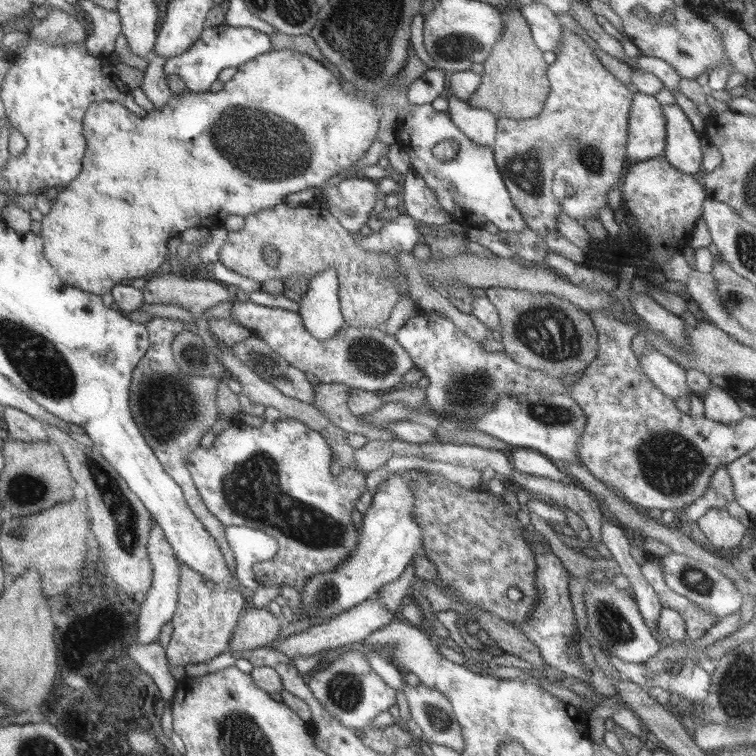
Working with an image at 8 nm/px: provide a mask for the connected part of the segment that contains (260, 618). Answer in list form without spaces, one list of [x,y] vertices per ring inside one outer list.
[[[250,605],[239,620],[230,649],[248,652],[254,648],[269,646],[279,638],[283,624],[281,617],[276,617],[268,608],[261,609]]]

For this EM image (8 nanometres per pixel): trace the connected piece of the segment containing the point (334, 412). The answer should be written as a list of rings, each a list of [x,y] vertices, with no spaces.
[[[318,384],[314,386],[312,405],[325,414],[338,428],[347,433],[363,434],[368,439],[368,434],[374,428],[350,412],[346,405],[350,390],[352,389],[346,384]]]

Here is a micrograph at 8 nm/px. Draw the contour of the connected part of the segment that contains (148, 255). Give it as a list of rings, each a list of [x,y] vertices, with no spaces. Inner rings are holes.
[[[285,49],[282,51],[271,51],[266,55],[261,55],[257,59],[249,60],[248,63],[237,67],[236,74],[224,83],[222,90],[218,92],[205,93],[182,93],[175,94],[169,104],[160,110],[154,109],[145,117],[140,117],[137,113],[130,112],[125,105],[102,101],[93,103],[86,111],[84,118],[84,135],[88,142],[85,150],[85,158],[80,174],[72,183],[65,186],[63,192],[58,193],[53,200],[52,208],[41,220],[40,236],[44,246],[45,257],[48,258],[54,269],[57,269],[58,276],[67,285],[74,285],[74,288],[97,293],[99,296],[105,295],[124,279],[148,278],[150,272],[156,272],[166,254],[168,254],[168,240],[178,237],[180,232],[187,228],[206,227],[213,230],[223,226],[224,220],[230,214],[239,214],[249,217],[283,203],[285,196],[306,188],[320,187],[332,176],[347,171],[354,165],[360,156],[370,148],[374,142],[378,128],[378,114],[374,110],[372,97],[368,94],[355,90],[354,94],[344,92],[335,72],[327,63],[322,63],[313,57]]]

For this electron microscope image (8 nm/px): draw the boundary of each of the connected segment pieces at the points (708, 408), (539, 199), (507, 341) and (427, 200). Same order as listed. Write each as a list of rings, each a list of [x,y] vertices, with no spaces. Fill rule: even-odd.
[[[710,386],[702,400],[705,417],[720,424],[736,424],[746,416],[734,398],[719,387]]]
[[[564,27],[561,47],[558,50],[554,50],[556,60],[554,60],[554,63],[549,64],[548,77],[552,86],[550,87],[549,96],[545,100],[545,106],[541,110],[541,114],[536,116],[536,118],[529,118],[528,120],[512,120],[511,118],[499,116],[497,119],[495,143],[492,146],[494,160],[500,166],[502,174],[504,174],[505,187],[508,189],[510,196],[513,197],[513,203],[516,204],[522,216],[525,217],[527,226],[535,230],[539,235],[545,235],[550,231],[558,231],[558,213],[571,216],[582,224],[585,224],[585,219],[590,216],[595,215],[599,219],[597,215],[598,208],[607,207],[606,193],[613,188],[619,188],[622,182],[622,172],[624,172],[624,164],[626,164],[626,142],[628,142],[628,114],[630,114],[633,96],[635,95],[608,68],[602,65],[596,52],[588,46],[582,39],[582,35],[578,34],[578,32]]]
[[[494,286],[481,293],[492,302],[499,315],[504,352],[518,364],[541,370],[550,376],[572,375],[584,370],[597,358],[600,340],[593,318],[574,303],[554,294],[534,294]]]
[[[410,167],[404,174],[402,204],[407,219],[424,222],[428,226],[444,226],[453,222],[453,216],[441,207],[438,197],[417,170]]]

